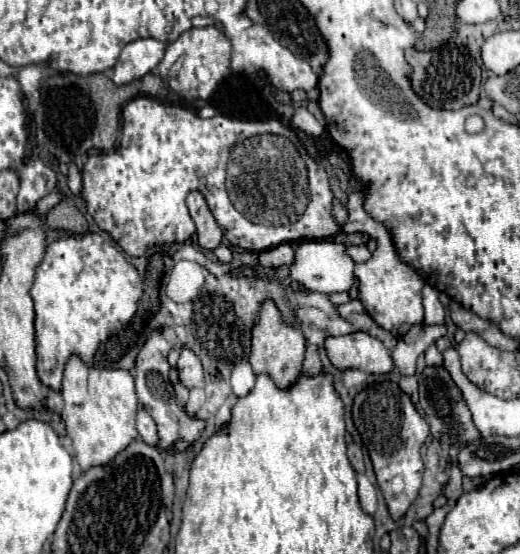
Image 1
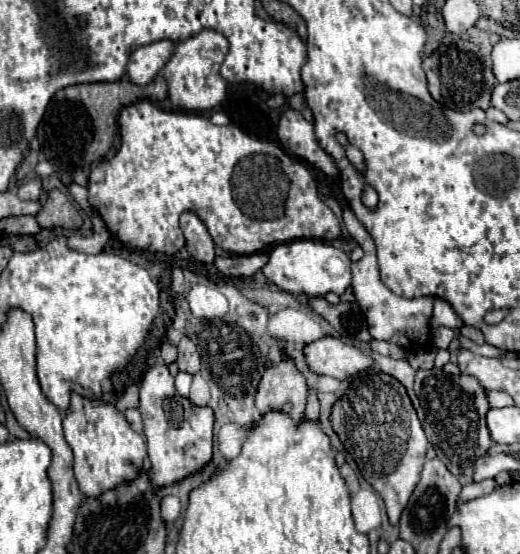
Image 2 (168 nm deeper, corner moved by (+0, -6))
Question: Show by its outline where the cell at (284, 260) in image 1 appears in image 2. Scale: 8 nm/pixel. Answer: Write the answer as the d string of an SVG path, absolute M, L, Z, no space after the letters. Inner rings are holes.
M263 252L249 255L225 256L225 258L219 256L219 258L215 258L215 268L224 277L248 278L253 276L258 270L261 270L261 266L265 266L265 258L267 258L267 254Z

